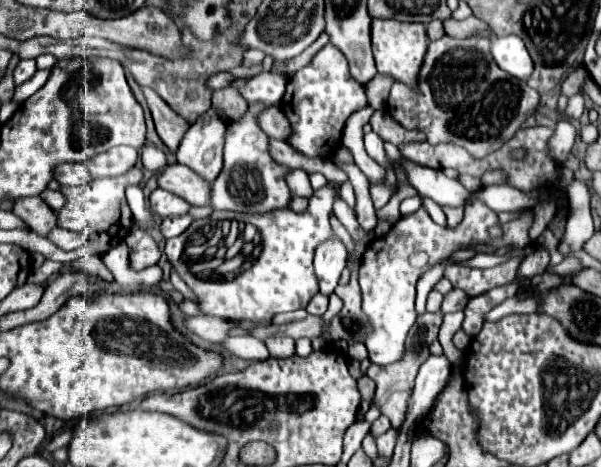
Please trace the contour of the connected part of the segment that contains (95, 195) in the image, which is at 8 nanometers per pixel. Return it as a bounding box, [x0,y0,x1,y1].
[58,168,142,255]

